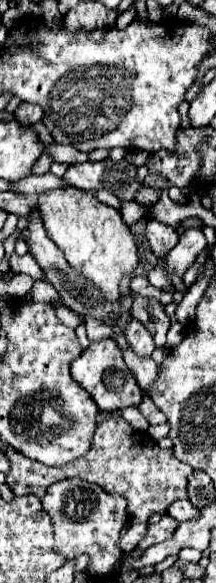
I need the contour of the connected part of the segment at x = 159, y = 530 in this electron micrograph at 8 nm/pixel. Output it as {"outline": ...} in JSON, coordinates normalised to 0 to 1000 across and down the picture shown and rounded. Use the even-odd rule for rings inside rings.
{"outline":[[[755,883],[755,890],[736,897],[708,897],[690,901],[690,911],[671,918],[671,925],[644,931],[644,942],[681,942],[718,931],[755,931],[792,921],[792,914],[810,914],[810,904],[829,897],[810,890],[792,890],[792,883]]]}

